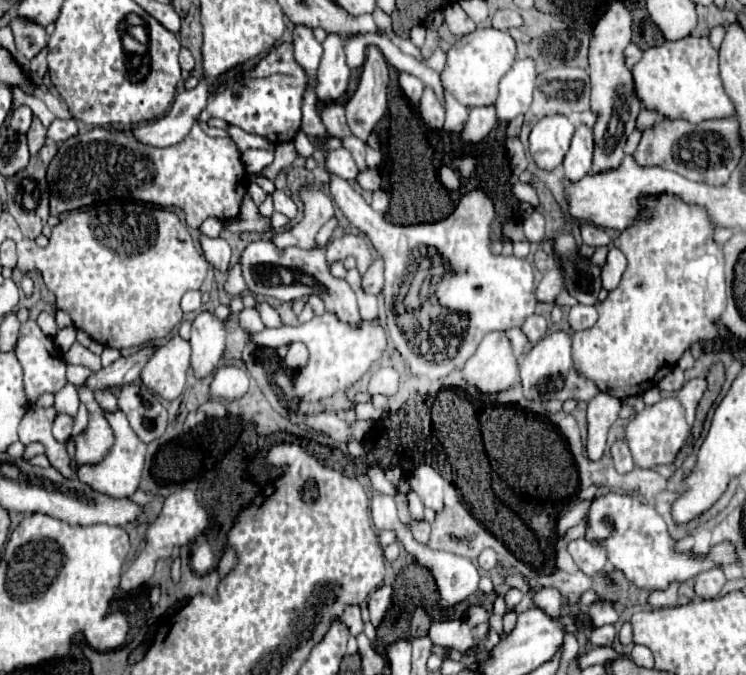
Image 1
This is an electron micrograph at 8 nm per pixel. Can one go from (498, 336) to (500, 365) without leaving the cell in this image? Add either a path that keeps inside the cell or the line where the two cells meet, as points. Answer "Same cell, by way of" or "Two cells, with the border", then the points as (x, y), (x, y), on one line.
Same cell, by way of (491, 350)

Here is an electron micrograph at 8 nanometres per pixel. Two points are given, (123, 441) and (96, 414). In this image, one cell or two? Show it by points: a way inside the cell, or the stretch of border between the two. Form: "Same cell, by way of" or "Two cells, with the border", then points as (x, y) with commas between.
Two cells, with the border (76, 471), (81, 466), (97, 465), (105, 458), (110, 447), (113, 446), (113, 428), (110, 427), (109, 420), (105, 418), (105, 411)

